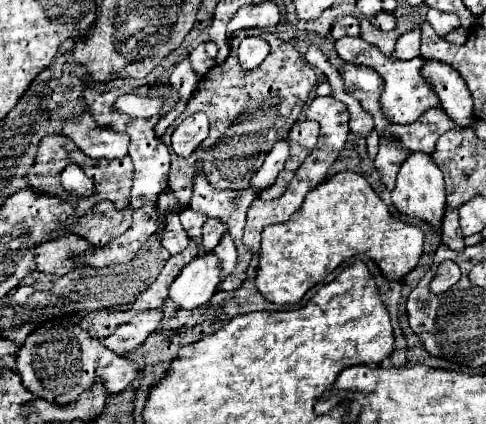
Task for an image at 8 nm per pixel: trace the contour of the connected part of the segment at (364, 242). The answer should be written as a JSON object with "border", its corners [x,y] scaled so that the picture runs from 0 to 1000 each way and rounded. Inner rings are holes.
{"border":[[[700,403],[634,455],[621,488],[597,512],[593,526],[551,531],[551,540],[539,545],[539,592],[535,630],[527,644],[527,677],[560,715],[613,715],[638,677],[667,663],[675,644],[683,644],[700,620],[708,620],[733,597],[753,597],[761,611],[770,611],[798,658],[823,658],[860,625],[868,578],[872,545],[864,535],[835,526],[815,507],[802,507],[798,483],[774,460],[774,450],[745,413],[728,403]]]}

